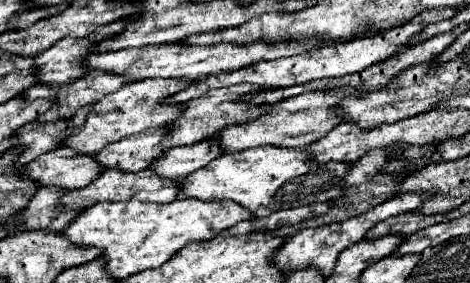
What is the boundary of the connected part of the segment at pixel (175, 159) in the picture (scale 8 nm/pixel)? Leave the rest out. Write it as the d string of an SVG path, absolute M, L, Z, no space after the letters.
M214 137L206 139L202 143L194 143L190 147L174 147L168 149L162 157L162 161L154 161L152 169L160 177L172 177L172 179L184 179L190 173L206 167L212 159L220 157L222 149L214 145Z

